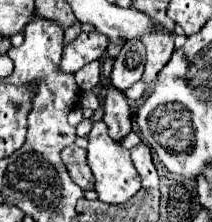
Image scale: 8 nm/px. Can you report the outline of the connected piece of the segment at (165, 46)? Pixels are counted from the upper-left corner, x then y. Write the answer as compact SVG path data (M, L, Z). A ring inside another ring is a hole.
M148 34L142 44L146 46L146 68L144 68L144 76L142 82L146 84L144 96L150 94L152 82L156 80L158 72L168 64L172 52L174 52L174 38L172 36L164 36L164 34Z

